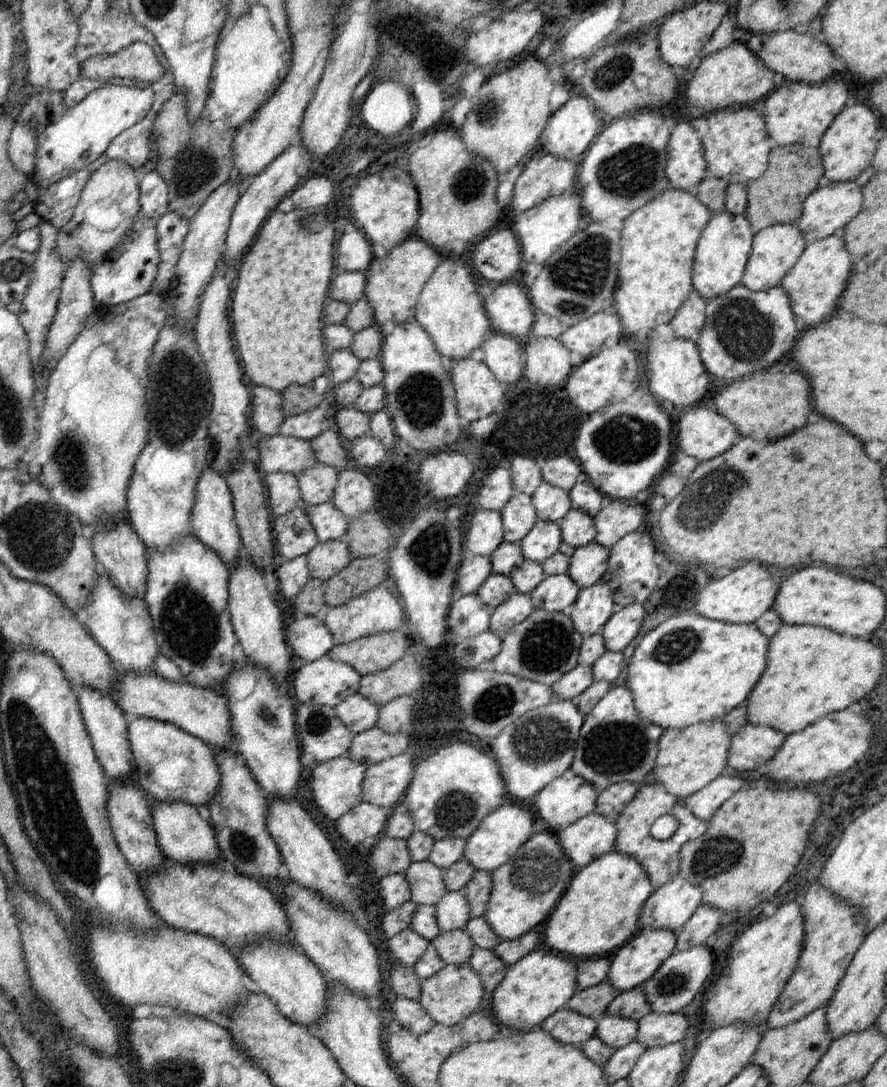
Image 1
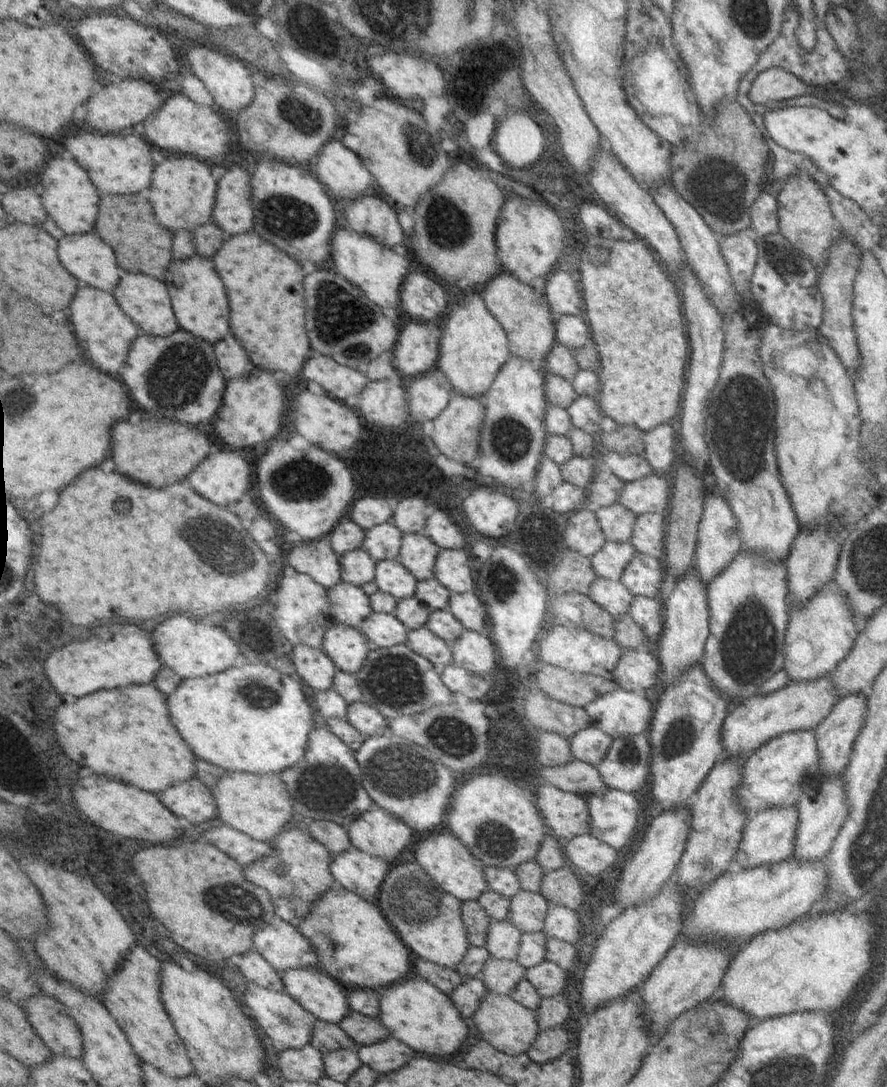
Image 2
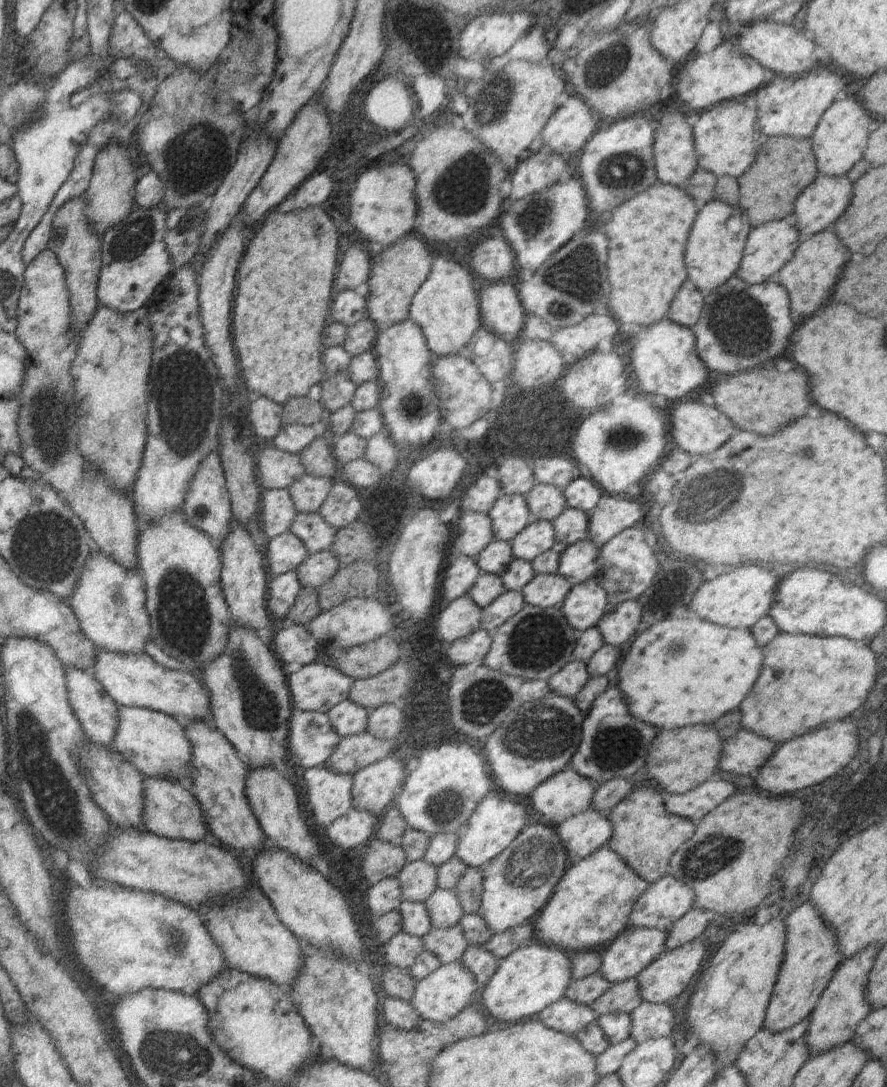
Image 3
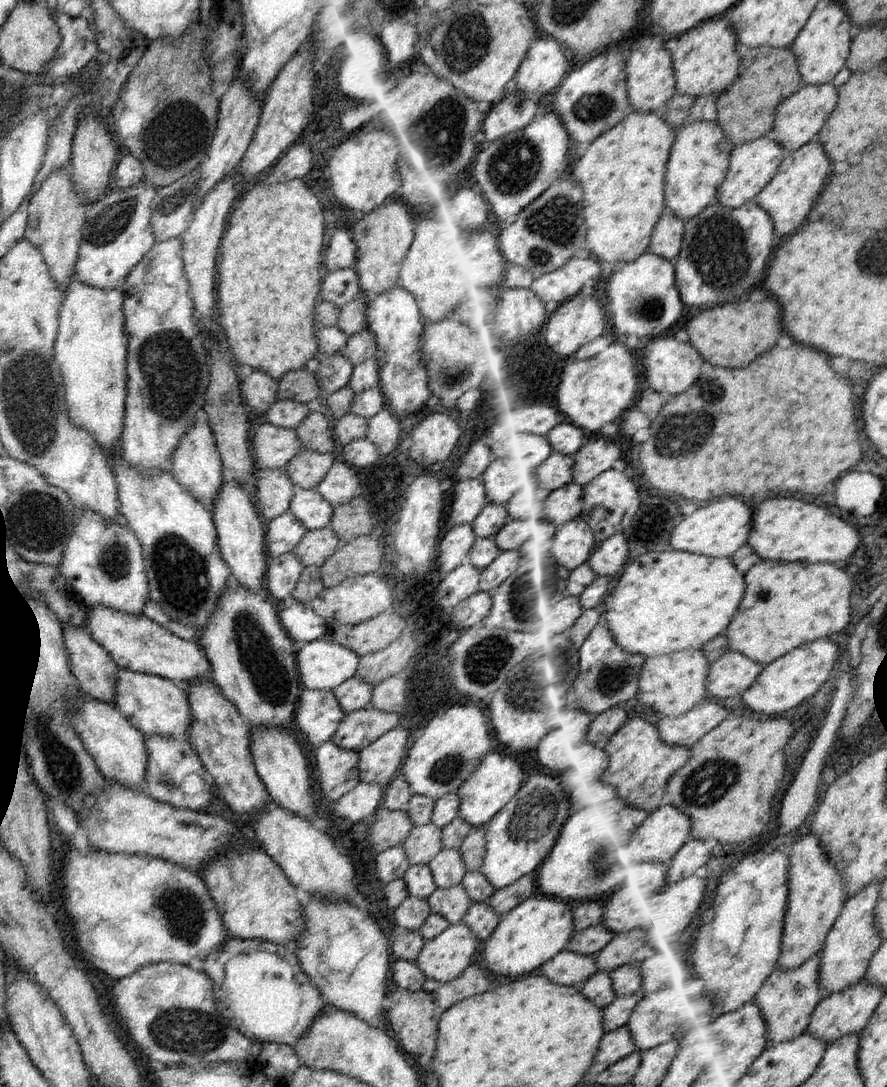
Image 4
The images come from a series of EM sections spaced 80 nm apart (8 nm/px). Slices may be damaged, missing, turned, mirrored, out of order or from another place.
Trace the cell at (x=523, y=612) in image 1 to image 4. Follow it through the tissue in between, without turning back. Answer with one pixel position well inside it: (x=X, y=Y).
(x=493, y=577)

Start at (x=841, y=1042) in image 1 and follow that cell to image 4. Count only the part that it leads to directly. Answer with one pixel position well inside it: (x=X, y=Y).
(x=846, y=1013)

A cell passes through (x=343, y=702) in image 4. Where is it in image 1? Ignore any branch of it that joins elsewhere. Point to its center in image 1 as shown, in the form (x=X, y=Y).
(x=357, y=713)

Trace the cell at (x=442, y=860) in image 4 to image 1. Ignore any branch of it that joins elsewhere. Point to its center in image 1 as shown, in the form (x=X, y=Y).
(x=453, y=913)

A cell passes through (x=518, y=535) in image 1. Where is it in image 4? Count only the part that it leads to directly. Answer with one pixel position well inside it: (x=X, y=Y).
(x=503, y=479)

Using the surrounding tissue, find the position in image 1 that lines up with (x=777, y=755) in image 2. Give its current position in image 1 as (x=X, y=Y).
(x=164, y=738)

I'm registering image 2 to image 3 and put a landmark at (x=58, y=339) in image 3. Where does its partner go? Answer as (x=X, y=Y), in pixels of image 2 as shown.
(x=863, y=353)

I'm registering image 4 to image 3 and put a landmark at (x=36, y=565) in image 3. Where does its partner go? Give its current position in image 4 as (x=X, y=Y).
(x=30, y=539)

